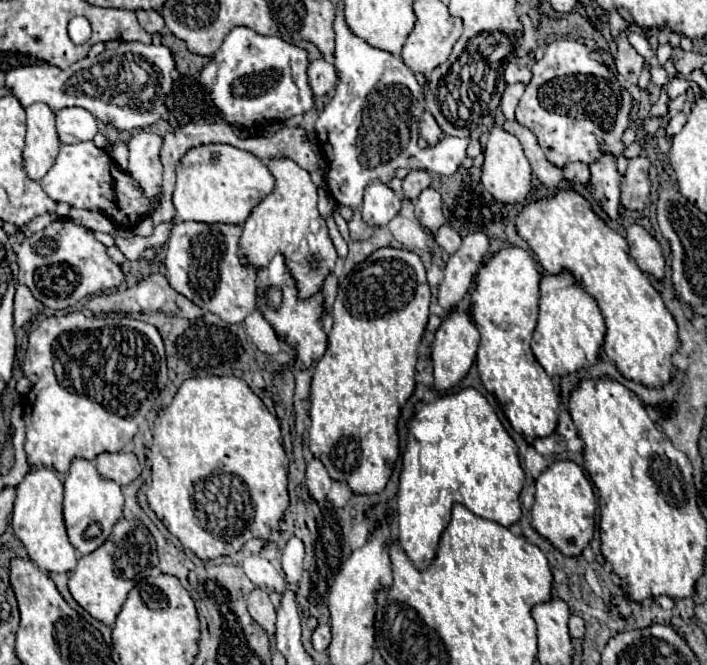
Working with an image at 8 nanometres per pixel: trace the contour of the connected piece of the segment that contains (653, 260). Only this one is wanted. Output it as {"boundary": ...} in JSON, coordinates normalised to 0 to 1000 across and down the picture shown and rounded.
{"boundary":[[[893,338],[887,344],[887,365],[893,374],[893,386],[901,392],[904,405],[909,411],[918,411],[935,420],[941,389],[938,389],[932,365],[907,338]]]}

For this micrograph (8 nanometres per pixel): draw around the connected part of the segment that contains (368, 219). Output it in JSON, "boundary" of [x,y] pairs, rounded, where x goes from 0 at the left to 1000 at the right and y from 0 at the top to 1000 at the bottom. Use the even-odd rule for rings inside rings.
{"boundary":[[[528,272],[516,281],[516,299],[511,311],[513,332],[525,341],[547,338],[567,314],[567,299],[539,272]]]}

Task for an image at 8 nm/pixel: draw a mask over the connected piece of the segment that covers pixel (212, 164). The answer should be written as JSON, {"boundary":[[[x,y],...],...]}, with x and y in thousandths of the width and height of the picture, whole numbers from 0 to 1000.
{"boundary":[[[281,218],[267,224],[248,251],[248,332],[344,338],[355,314],[386,284],[386,263],[361,233],[327,218]]]}

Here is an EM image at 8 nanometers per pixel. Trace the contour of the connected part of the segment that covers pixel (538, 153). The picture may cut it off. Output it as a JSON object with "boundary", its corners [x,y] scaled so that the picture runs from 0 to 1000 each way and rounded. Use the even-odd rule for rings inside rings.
{"boundary":[[[714,182],[711,191],[737,212],[737,218],[740,218],[740,224],[743,224],[743,236],[748,239],[751,254],[754,254],[754,260],[760,263],[760,269],[762,269],[768,278],[774,278],[774,281],[788,281],[788,275],[796,269],[796,257],[793,257],[791,251],[785,251],[785,248],[771,236],[771,230],[768,230],[768,224],[762,221],[760,206],[754,203],[754,197],[751,197],[751,194],[743,194],[743,188],[737,188],[737,185],[731,185],[731,182]]]}

